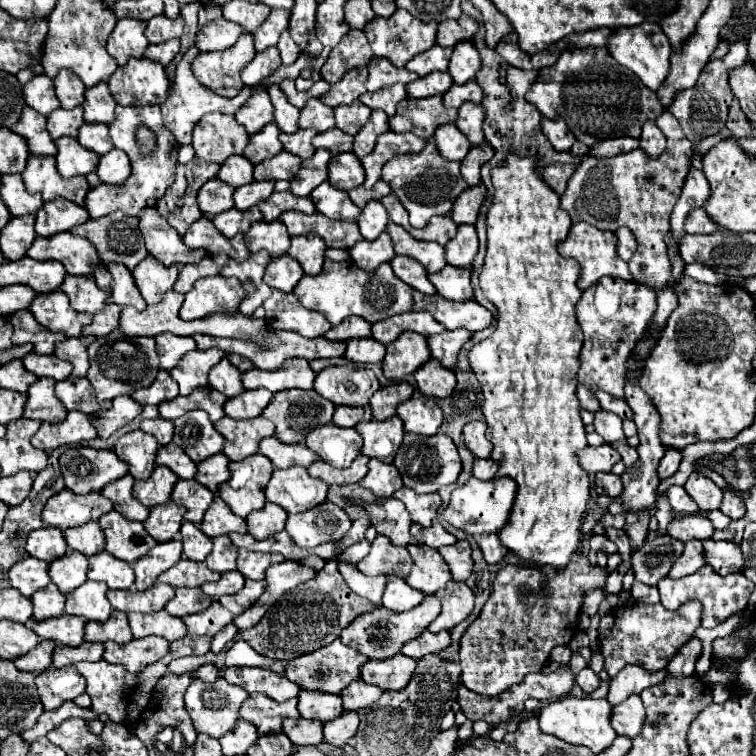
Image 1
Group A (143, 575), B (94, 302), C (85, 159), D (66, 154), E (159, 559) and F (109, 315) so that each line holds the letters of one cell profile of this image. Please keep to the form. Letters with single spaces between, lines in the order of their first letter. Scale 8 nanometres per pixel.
A E
B
C D
F

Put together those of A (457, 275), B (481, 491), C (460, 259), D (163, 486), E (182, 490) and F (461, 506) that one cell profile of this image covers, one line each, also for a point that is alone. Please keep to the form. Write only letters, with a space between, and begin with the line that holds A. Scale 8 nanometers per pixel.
A
B F
C
D
E

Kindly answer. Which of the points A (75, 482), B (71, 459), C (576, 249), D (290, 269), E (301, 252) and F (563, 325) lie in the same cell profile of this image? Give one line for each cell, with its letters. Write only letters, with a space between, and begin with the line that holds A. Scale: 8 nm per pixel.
A B
C
D
E
F

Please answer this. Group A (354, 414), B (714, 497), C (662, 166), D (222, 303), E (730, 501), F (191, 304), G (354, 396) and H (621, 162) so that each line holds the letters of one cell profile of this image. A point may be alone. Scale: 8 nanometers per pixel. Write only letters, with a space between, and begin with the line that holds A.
A
B
C H
D F
E
G

